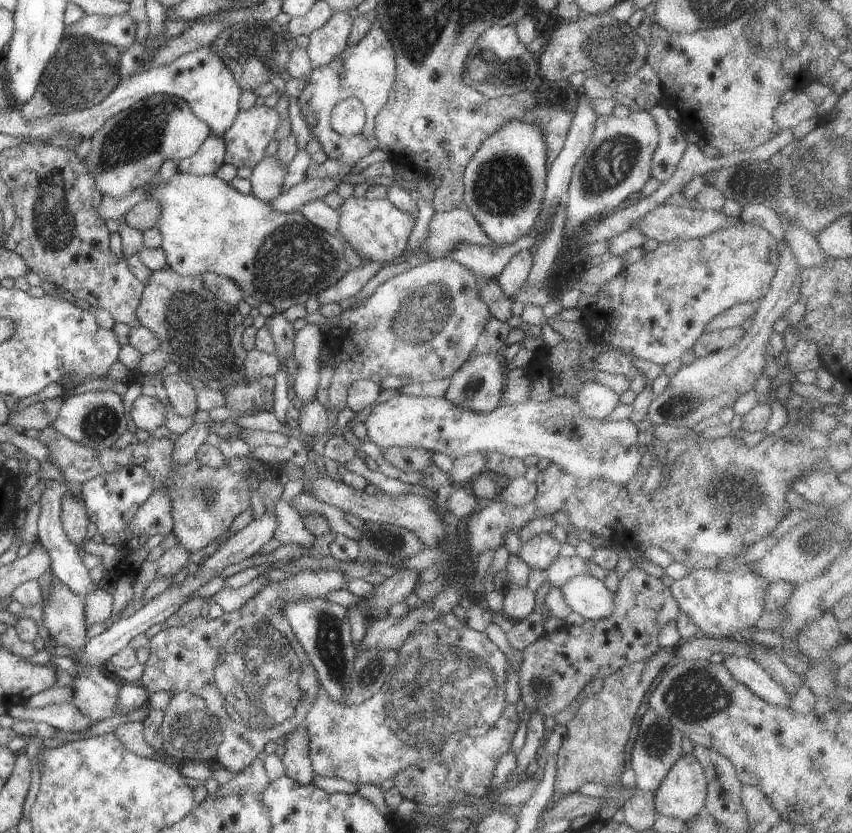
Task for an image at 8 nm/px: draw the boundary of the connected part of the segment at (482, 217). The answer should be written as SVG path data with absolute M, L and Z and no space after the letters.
M512 119L476 149L463 174L463 204L497 245L513 243L534 226L542 212L548 172L547 146L538 125Z

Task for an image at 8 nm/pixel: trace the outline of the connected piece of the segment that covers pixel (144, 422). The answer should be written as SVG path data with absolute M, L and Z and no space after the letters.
M141 395L134 400L132 417L136 426L153 435L166 420L167 406L157 397Z

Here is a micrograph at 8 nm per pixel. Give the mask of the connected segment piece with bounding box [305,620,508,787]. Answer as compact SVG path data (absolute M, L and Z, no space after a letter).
M440 620L422 623L416 627L409 637L404 639L403 645L398 650L395 669L386 676L384 686L368 700L361 702L359 705L342 706L340 703L329 699L326 689L320 684L319 691L310 707L309 713L306 715L305 722L309 732L309 757L311 758L312 768L315 776L321 777L340 777L344 780L352 782L356 786L360 784L372 783L380 787L382 782L393 778L400 770L405 769L408 765L414 766L420 761L430 760L430 758L438 757L442 761L450 761L461 748L462 737L472 735L473 737L483 734L487 728L490 728L494 721L502 714L507 705L507 688L505 671L508 668L507 658L505 654L496 646L495 642L490 641L485 633L478 632L473 628L464 626L461 628L448 627Z

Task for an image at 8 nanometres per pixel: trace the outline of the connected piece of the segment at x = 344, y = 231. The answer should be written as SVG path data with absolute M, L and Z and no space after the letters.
M353 194L339 202L338 236L350 244L362 262L388 263L400 257L408 244L408 237L416 219L409 213L398 210L389 199L367 199Z

